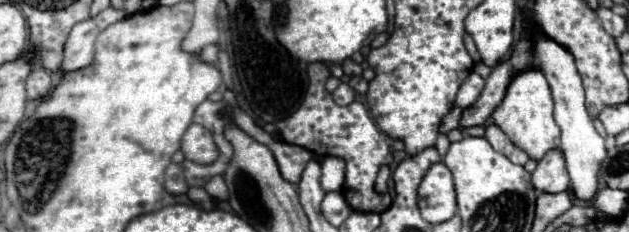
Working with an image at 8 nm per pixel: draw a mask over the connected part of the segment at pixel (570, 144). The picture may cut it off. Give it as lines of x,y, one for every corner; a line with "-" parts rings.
535,32
531,36
531,42
533,42
535,62
543,70
543,74
551,86
553,100
555,100
555,122
561,128
559,150
565,154
567,170
571,176
571,188
573,188
577,198
591,200
597,192
599,166
605,160
605,140
597,134
593,120
587,114
585,90
583,90
583,82
581,82
581,76
577,72
573,54
565,46
557,44
553,38
545,36
543,32

